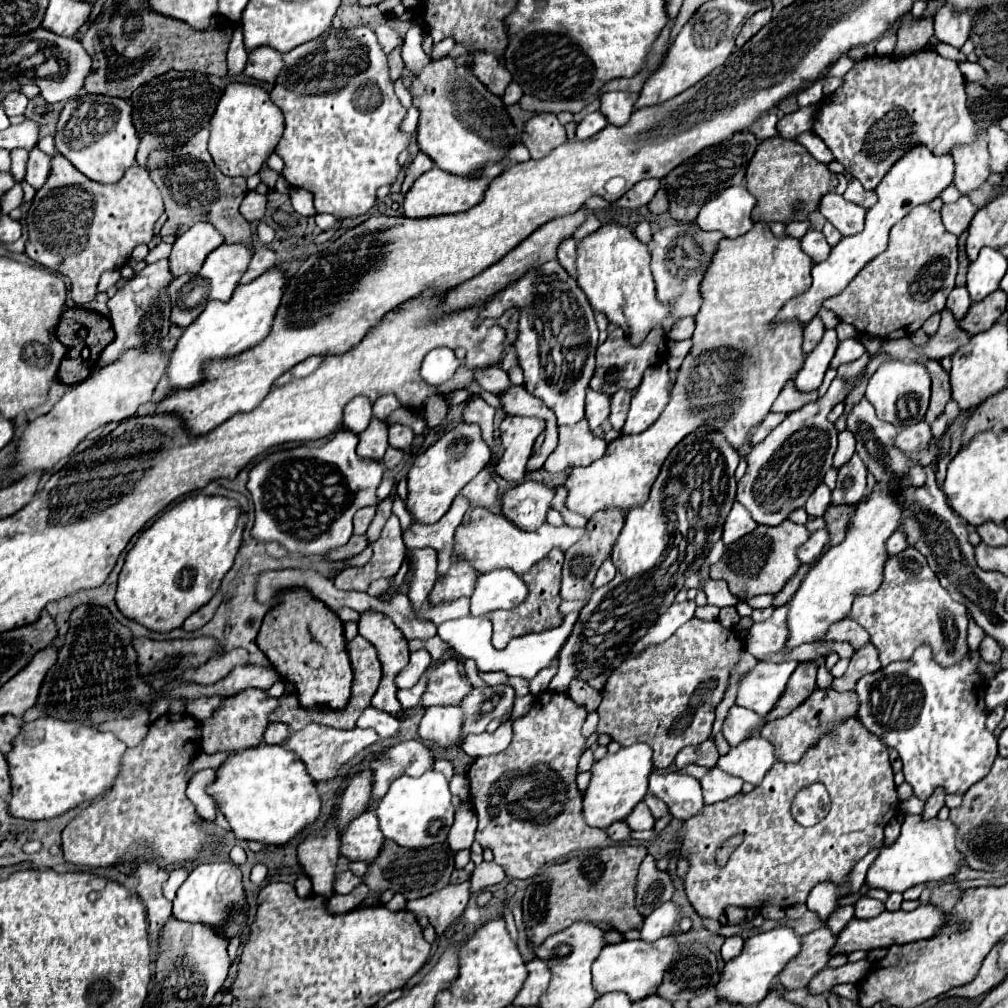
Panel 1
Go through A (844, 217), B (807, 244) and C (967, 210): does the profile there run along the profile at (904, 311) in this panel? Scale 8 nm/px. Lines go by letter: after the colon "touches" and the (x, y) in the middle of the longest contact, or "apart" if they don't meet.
A: apart
B: apart
C: touches (945, 227)

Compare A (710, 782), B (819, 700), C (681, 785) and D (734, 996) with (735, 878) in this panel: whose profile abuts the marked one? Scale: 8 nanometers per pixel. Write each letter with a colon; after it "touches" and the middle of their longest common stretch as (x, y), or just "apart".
A: touches (723, 799)
B: touches (816, 744)
C: touches (696, 814)
D: apart

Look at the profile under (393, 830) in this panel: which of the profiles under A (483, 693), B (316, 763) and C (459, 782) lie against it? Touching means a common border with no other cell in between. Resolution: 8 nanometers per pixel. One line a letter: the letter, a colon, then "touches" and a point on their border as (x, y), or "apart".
A: apart
B: apart
C: touches (449, 789)

